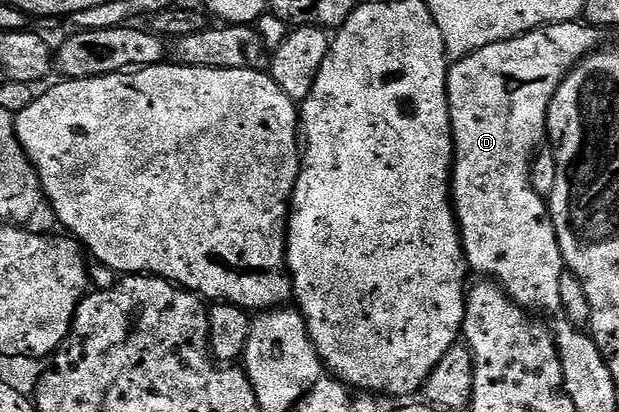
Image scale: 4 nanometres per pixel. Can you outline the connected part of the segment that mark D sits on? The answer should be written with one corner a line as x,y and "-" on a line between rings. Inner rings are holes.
584,21
550,23
513,39
480,47
473,55
455,60
448,69
448,108
454,148
452,206
460,225
464,262
480,274
477,276
500,286
521,307
537,312
560,311
558,281
562,281
566,268
545,196
532,188
532,158
536,146
545,142
548,107
560,82
581,59
601,46
600,35
597,28

